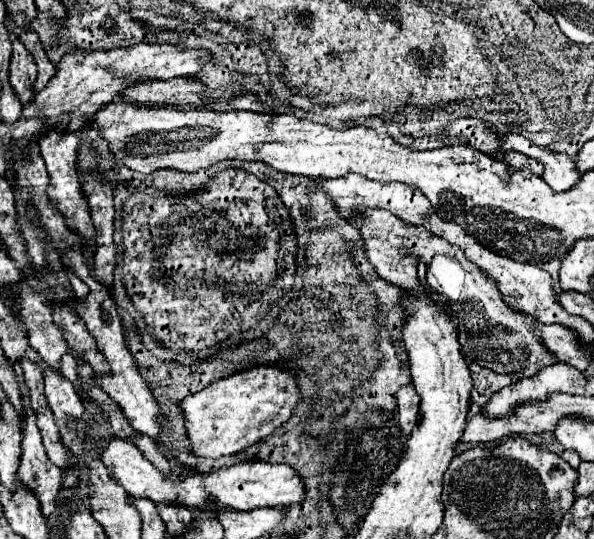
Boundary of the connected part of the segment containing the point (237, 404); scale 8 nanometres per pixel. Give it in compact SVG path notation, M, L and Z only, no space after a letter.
M277 362L245 368L227 378L215 380L181 402L193 454L219 458L247 450L275 428L283 426L293 416L299 398L301 390L295 374Z

